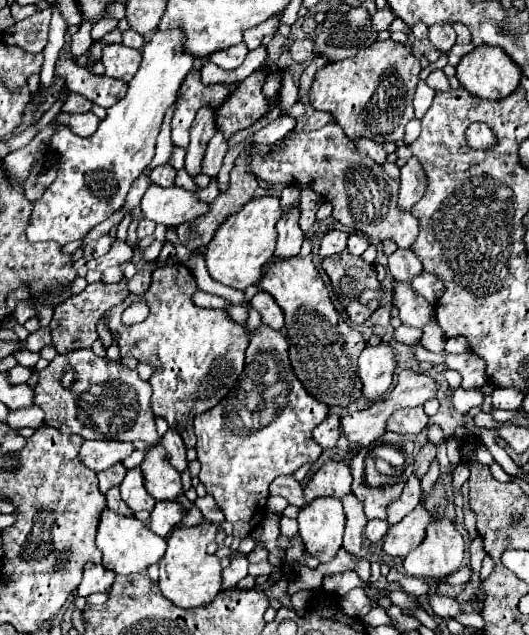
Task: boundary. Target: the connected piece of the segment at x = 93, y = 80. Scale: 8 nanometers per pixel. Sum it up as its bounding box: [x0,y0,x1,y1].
[56,53,126,109]

